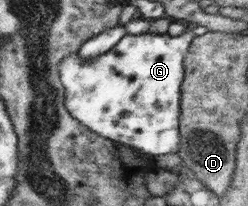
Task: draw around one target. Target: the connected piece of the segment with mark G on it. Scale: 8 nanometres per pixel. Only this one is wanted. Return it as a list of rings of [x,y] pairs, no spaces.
[[[188,29],[179,36],[167,34],[129,35],[122,37],[113,49],[93,58],[71,53],[60,63],[58,72],[66,85],[66,108],[71,116],[91,131],[119,141],[150,156],[165,156],[179,151],[179,95],[182,95],[183,59],[189,55],[193,35]]]

